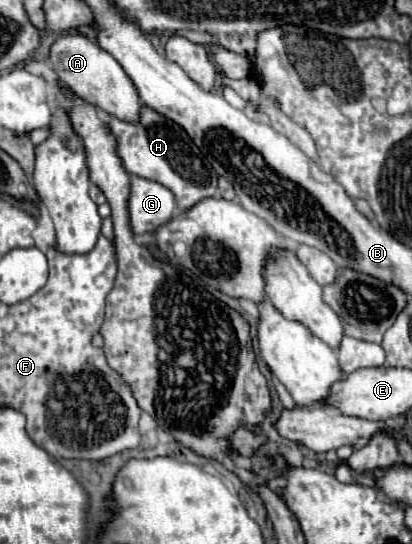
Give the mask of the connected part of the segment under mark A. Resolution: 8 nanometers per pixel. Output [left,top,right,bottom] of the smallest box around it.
[51,34,143,124]

